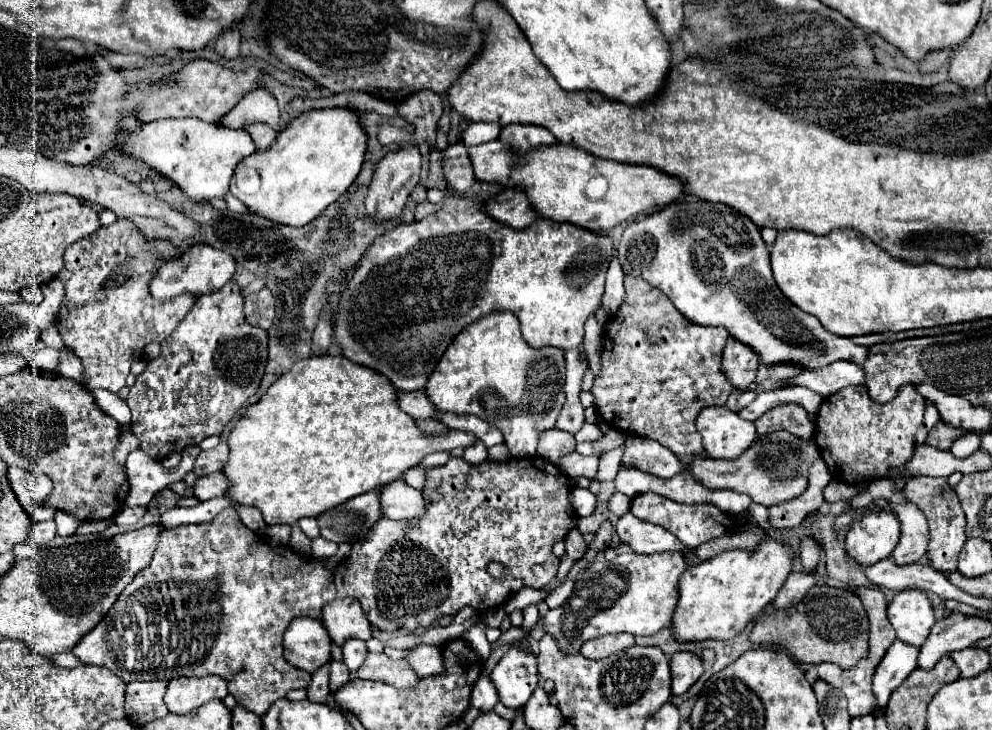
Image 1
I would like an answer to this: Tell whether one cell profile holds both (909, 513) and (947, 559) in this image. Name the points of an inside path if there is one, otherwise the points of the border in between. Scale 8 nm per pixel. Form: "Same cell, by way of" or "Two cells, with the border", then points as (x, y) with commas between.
Two cells, with the border (906, 500), (915, 503), (928, 518), (931, 537), (927, 556)

